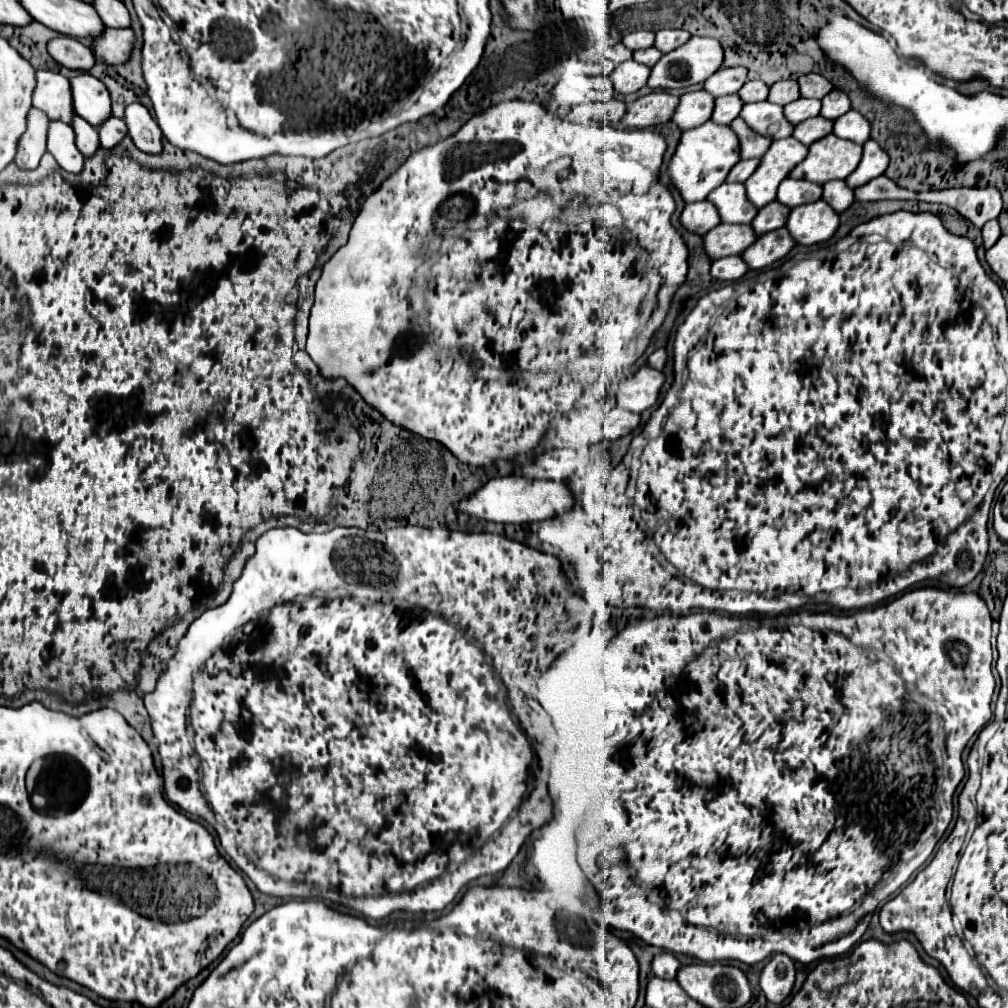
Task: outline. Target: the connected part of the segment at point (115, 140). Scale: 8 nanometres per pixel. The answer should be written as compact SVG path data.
M110 117L104 125L100 125L98 133L100 133L100 143L104 149L114 149L128 135L126 123L116 117Z

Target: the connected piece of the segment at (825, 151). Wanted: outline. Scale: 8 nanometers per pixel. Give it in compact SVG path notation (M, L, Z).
M826 135L810 145L806 159L794 167L792 179L806 179L812 183L828 183L832 179L846 179L862 159L862 145L836 135Z

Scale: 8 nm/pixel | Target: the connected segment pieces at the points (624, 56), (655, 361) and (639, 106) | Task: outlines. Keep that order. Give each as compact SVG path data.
M618 43L614 47L608 47L606 53L604 53L604 57L610 59L610 61L614 61L614 63L624 63L624 61L632 59L632 51L628 47L624 47L622 43Z
M658 349L658 351L654 351L650 357L648 357L648 365L650 367L654 367L654 369L664 369L664 365L666 365L666 359L668 359L668 355L666 355L666 349Z
M666 91L660 93L650 93L646 97L636 99L628 107L628 115L624 117L626 127L652 127L660 123L668 123L678 107L678 97Z

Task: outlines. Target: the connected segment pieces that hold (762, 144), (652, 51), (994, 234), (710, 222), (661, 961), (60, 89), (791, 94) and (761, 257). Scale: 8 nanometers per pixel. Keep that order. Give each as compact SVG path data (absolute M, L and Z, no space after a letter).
M734 119L730 123L730 127L736 131L738 139L740 139L740 149L742 149L742 159L752 159L752 157L762 157L772 139L766 139L764 135L758 135L756 131L750 131L750 127L746 127L746 121L744 119Z
M650 47L650 49L642 49L642 51L634 51L634 61L644 63L648 67L654 67L654 63L658 63L658 59L662 55L664 55L662 51L658 51L656 47Z
M994 219L994 221L988 221L984 227L982 227L982 237L984 237L984 247L986 249L990 249L998 239L1000 239L1000 235L1002 235L1002 231L1000 231L1000 225L998 225L998 221Z
M700 201L700 203L690 203L684 207L680 215L680 223L692 233L706 235L710 229L714 229L714 225L720 225L722 221L718 219L718 211L714 203Z
M662 953L662 955L656 955L656 957L654 957L652 969L654 969L654 975L656 975L656 977L676 979L676 973L678 973L678 969L680 969L680 961L678 961L672 953Z
M36 71L36 91L34 107L48 113L50 119L58 119L70 125L70 115L74 115L70 81L56 71Z
M778 81L770 87L770 95L768 101L776 103L776 105L786 105L800 99L800 91L798 91L798 81Z
M782 227L782 229L766 233L766 235L760 235L758 241L742 253L742 259L752 269L764 269L776 261L782 261L794 249L794 245L796 243L794 243L792 235Z

